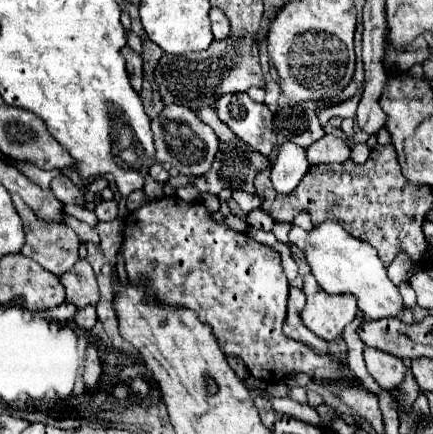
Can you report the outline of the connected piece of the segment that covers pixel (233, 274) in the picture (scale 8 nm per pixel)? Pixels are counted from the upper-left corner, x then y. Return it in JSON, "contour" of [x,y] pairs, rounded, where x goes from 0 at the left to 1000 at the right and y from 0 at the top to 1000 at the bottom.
{"contour":[[[372,454],[344,472],[307,486],[284,528],[284,597],[303,657],[335,652],[335,684],[344,694],[441,712],[464,744],[492,758],[492,772],[520,818],[547,818],[566,832],[575,859],[612,882],[649,878],[672,859],[714,859],[723,878],[746,869],[774,878],[783,869],[815,873],[806,850],[783,841],[769,823],[732,818],[704,790],[654,772],[654,740],[663,726],[667,652],[649,620],[644,578],[603,565],[566,537],[533,528],[520,509],[497,509],[492,491],[464,463],[423,463],[413,454]]]}

